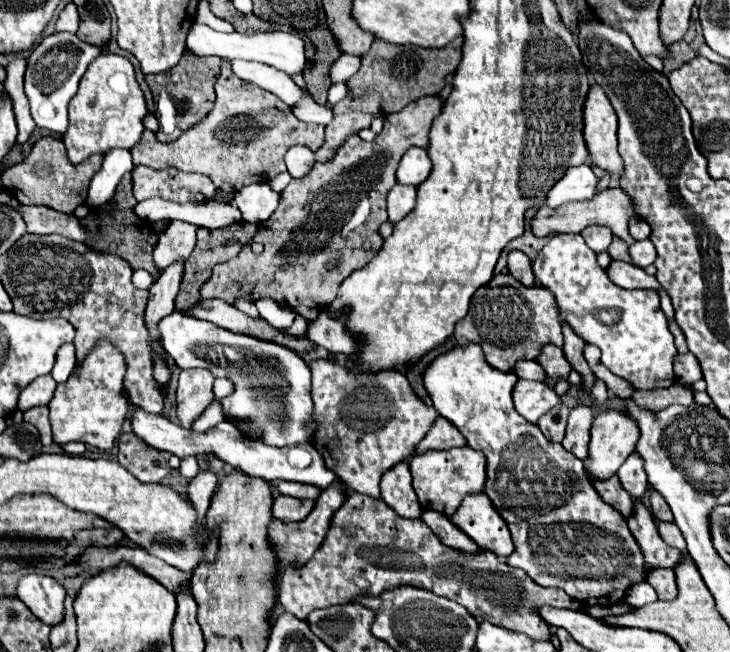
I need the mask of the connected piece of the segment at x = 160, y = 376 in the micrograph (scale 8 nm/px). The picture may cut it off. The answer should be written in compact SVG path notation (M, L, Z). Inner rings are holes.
M156 358L156 370L154 370L154 378L156 378L156 382L158 382L160 386L166 386L166 384L170 382L170 372L168 372L168 368L162 364L162 360L160 360L160 358Z

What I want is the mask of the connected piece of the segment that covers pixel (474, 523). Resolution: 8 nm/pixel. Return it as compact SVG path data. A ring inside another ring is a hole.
M486 494L466 496L450 520L480 544L480 548L494 552L500 558L508 558L514 552L508 524Z

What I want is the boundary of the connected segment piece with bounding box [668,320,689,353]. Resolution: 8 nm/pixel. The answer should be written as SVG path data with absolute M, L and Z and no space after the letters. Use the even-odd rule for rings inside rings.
M670 320L670 322L668 322L668 324L670 324L670 332L672 332L672 334L674 334L675 338L674 338L674 344L677 348L678 353L687 353L689 351L687 343L686 343L686 338L682 332L682 330L680 330L680 328L678 328L678 324L676 324L676 322L674 322L674 320Z

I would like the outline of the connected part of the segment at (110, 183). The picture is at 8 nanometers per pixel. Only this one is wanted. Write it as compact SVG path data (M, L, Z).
M116 148L116 150L106 152L100 172L96 172L92 182L90 182L86 204L90 208L98 208L98 206L108 204L112 200L112 196L114 196L114 190L116 190L120 178L126 172L130 172L132 168L134 168L134 164L132 164L130 150Z

